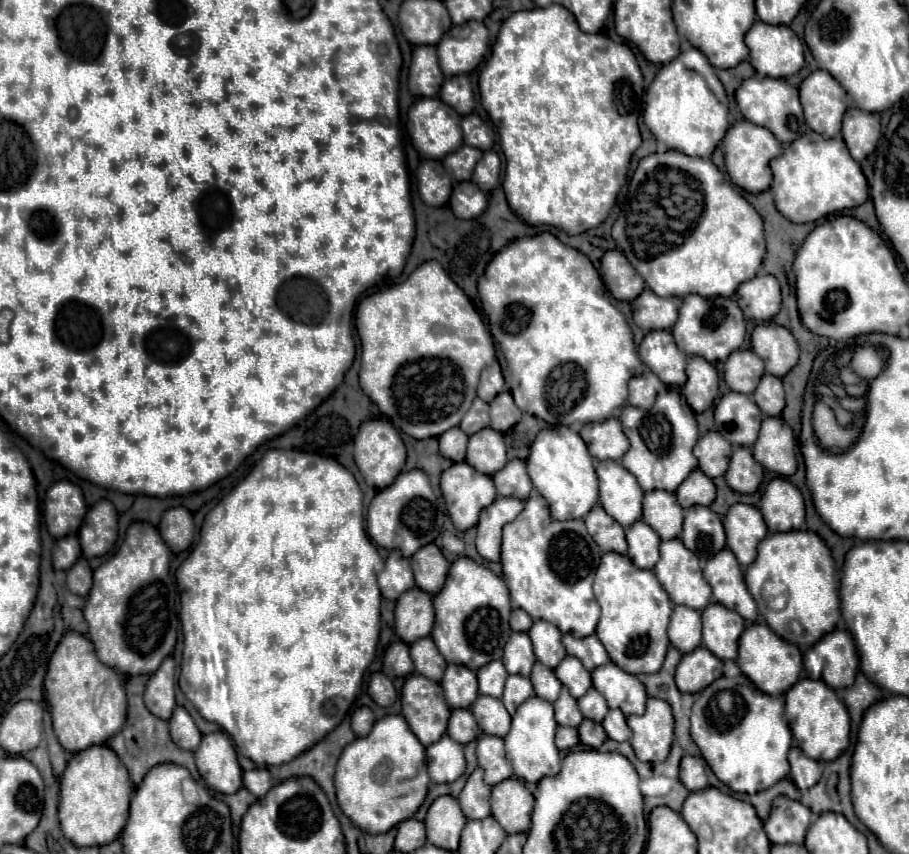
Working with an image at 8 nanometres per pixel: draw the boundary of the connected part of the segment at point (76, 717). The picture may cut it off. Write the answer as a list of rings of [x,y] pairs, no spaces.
[[[68,632],[60,640],[50,658],[44,688],[54,732],[68,752],[80,752],[104,744],[122,730],[126,720],[124,682],[110,666],[98,660],[94,644],[86,636]]]

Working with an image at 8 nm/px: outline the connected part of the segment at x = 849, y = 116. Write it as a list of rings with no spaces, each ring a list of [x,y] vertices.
[[[848,108],[844,114],[842,138],[852,158],[862,162],[870,152],[874,152],[880,140],[880,116],[858,108]]]

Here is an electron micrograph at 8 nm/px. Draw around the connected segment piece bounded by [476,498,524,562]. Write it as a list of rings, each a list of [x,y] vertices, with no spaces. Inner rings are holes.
[[[496,498],[492,506],[484,508],[478,522],[476,548],[478,554],[490,562],[500,562],[500,544],[502,544],[502,526],[512,522],[524,504],[516,498]]]

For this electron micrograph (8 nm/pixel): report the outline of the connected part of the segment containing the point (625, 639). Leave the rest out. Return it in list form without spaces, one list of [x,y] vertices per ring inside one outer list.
[[[608,552],[596,570],[594,594],[602,608],[596,636],[604,644],[610,660],[628,674],[654,674],[662,668],[668,642],[668,620],[672,604],[662,590],[654,570],[638,570],[628,556]]]

